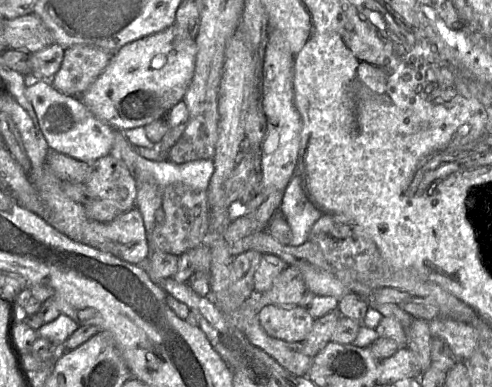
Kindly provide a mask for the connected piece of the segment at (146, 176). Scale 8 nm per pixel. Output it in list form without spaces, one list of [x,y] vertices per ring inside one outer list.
[[[133,150],[131,160],[136,183],[148,182],[158,186],[162,193],[170,185],[184,184],[195,190],[207,191],[209,181],[214,172],[211,159],[195,160],[183,164],[175,164],[170,160],[152,161]]]

